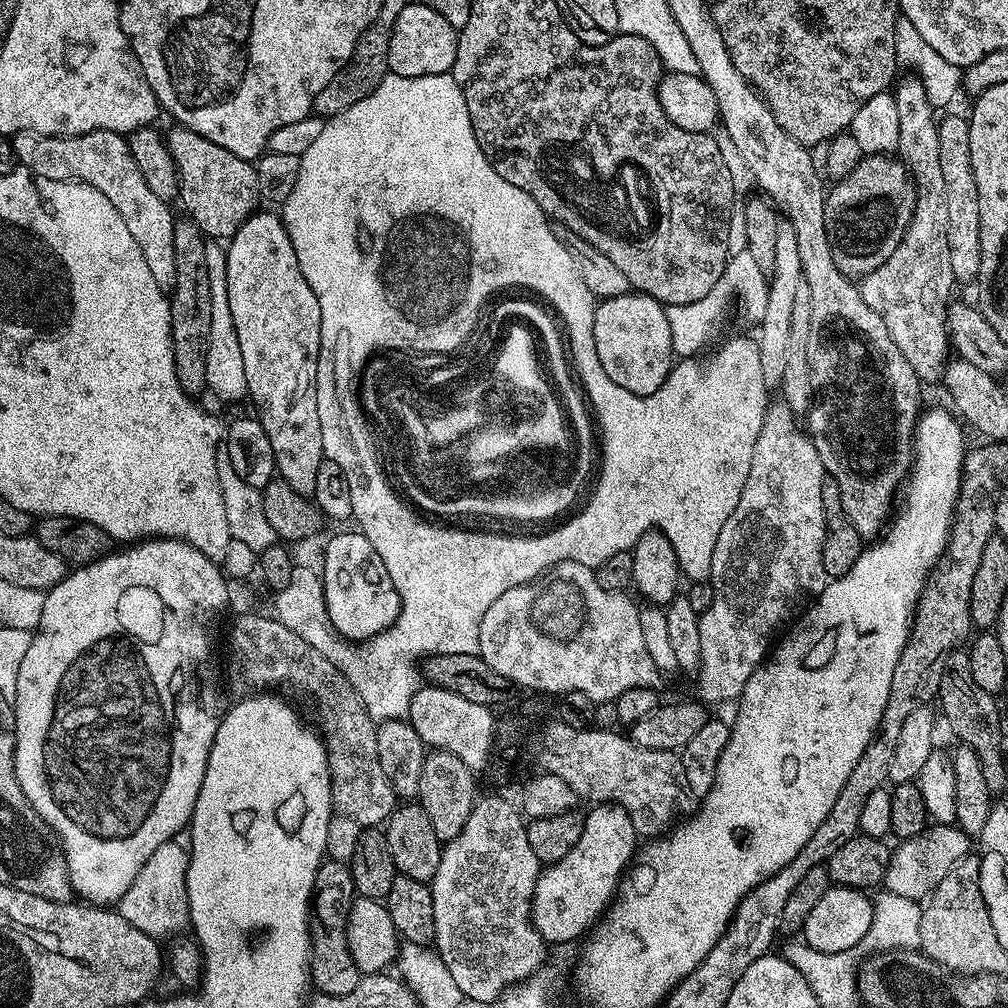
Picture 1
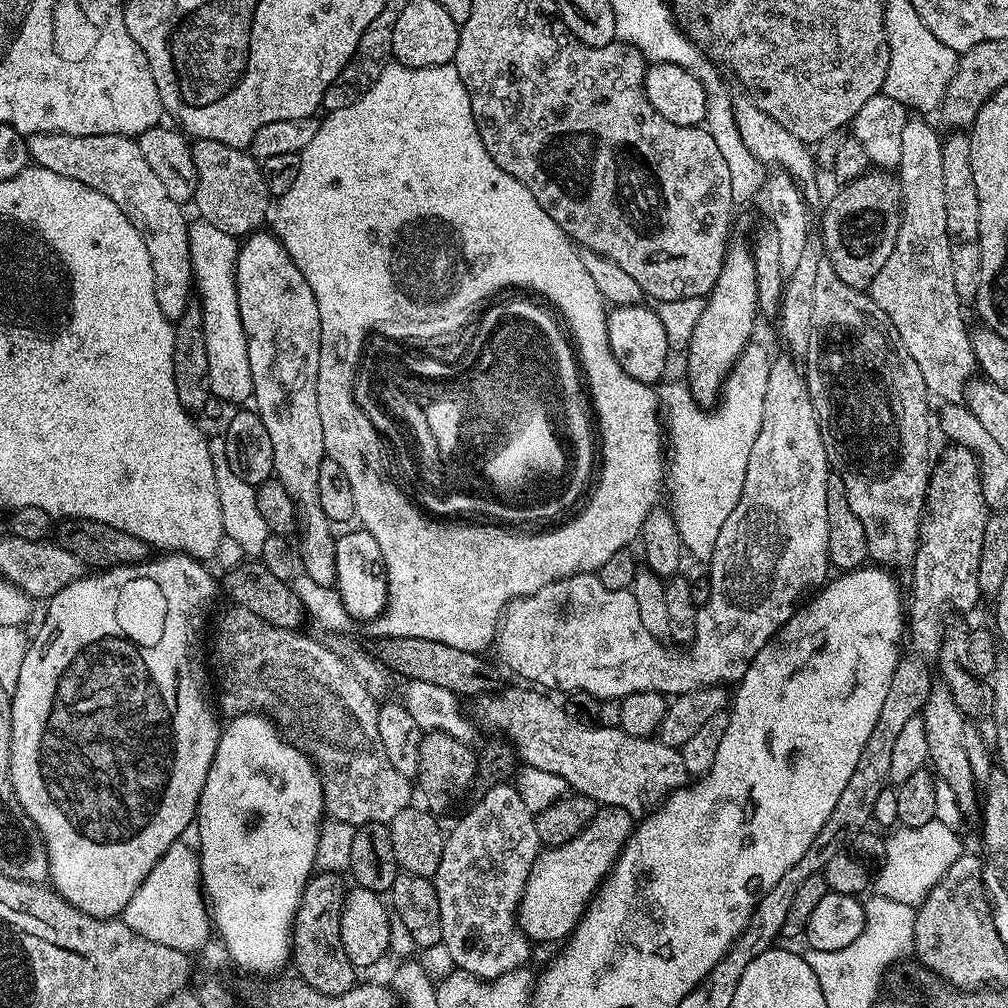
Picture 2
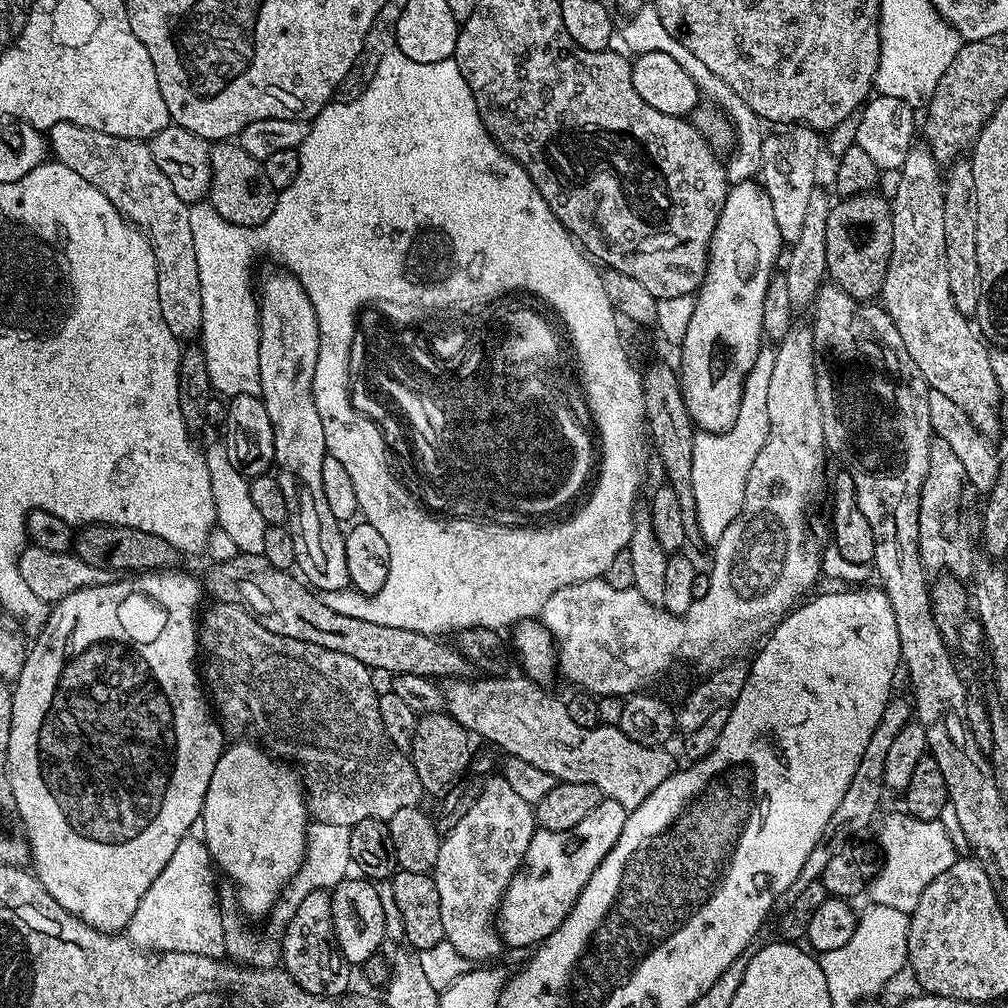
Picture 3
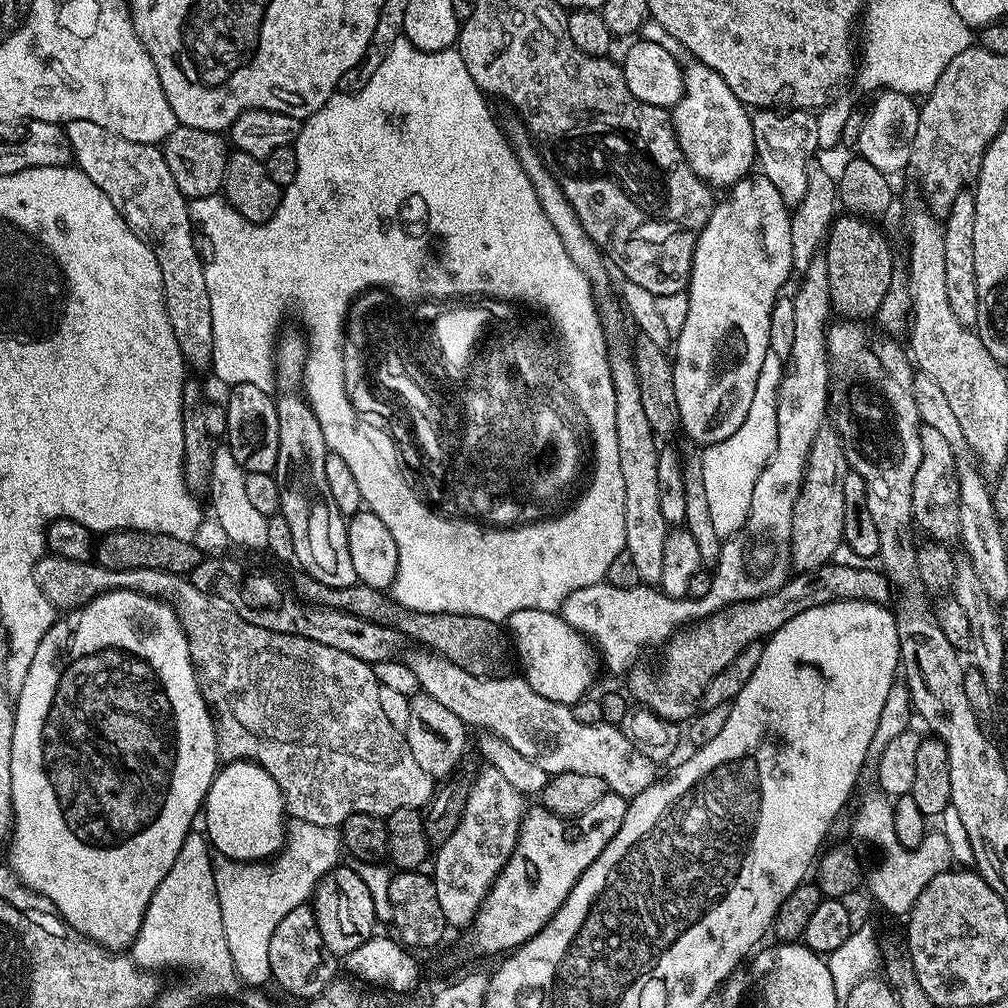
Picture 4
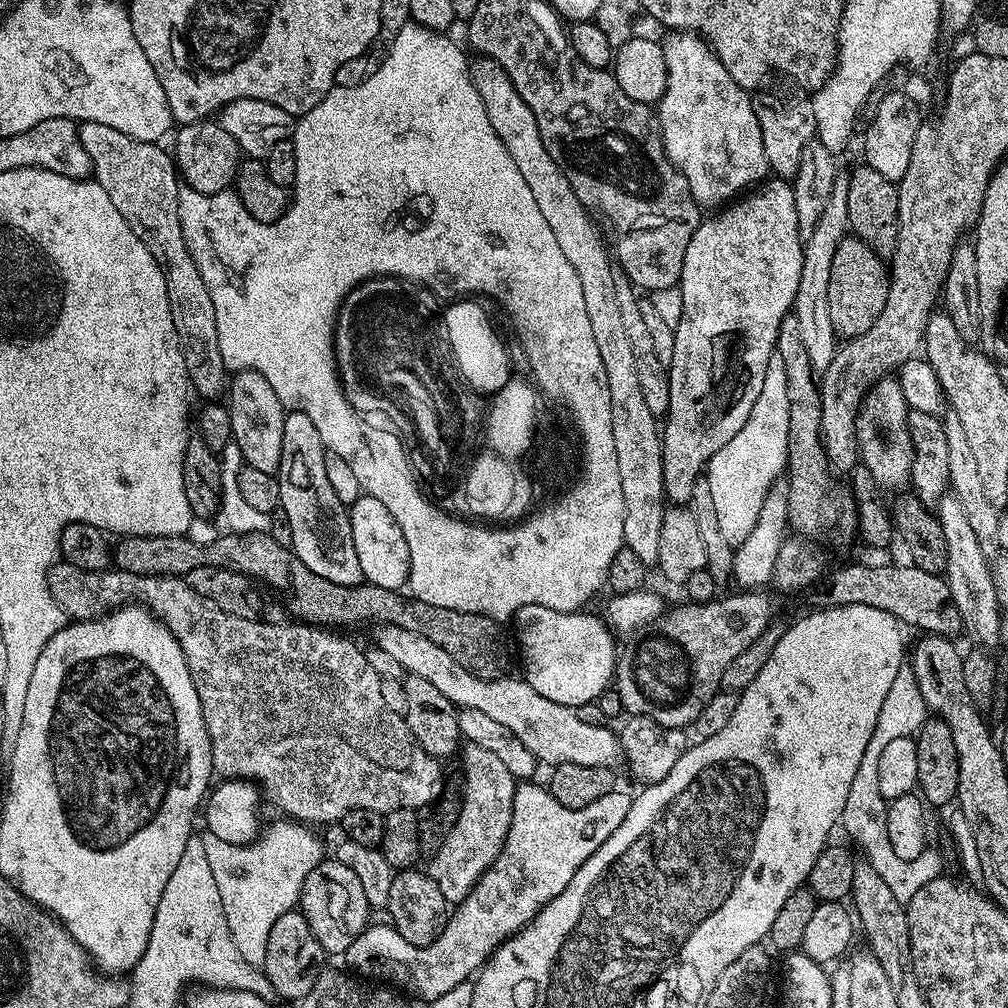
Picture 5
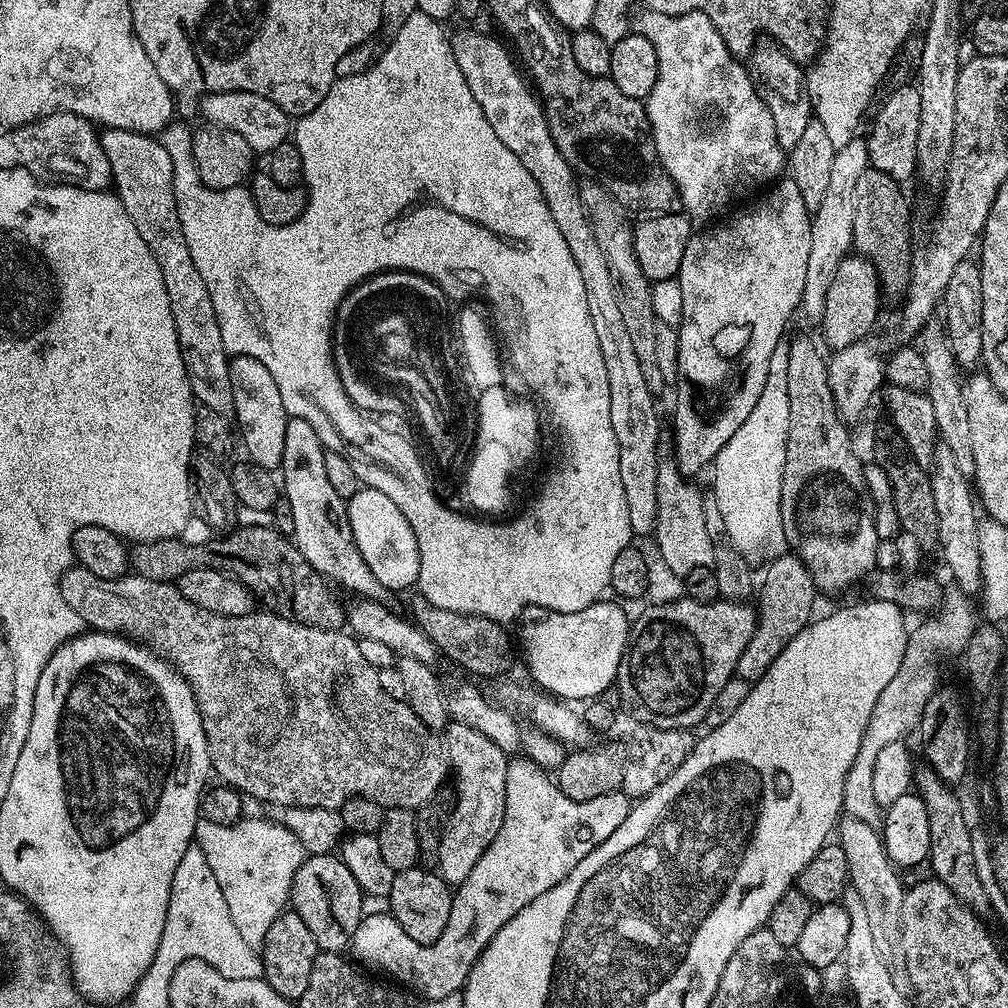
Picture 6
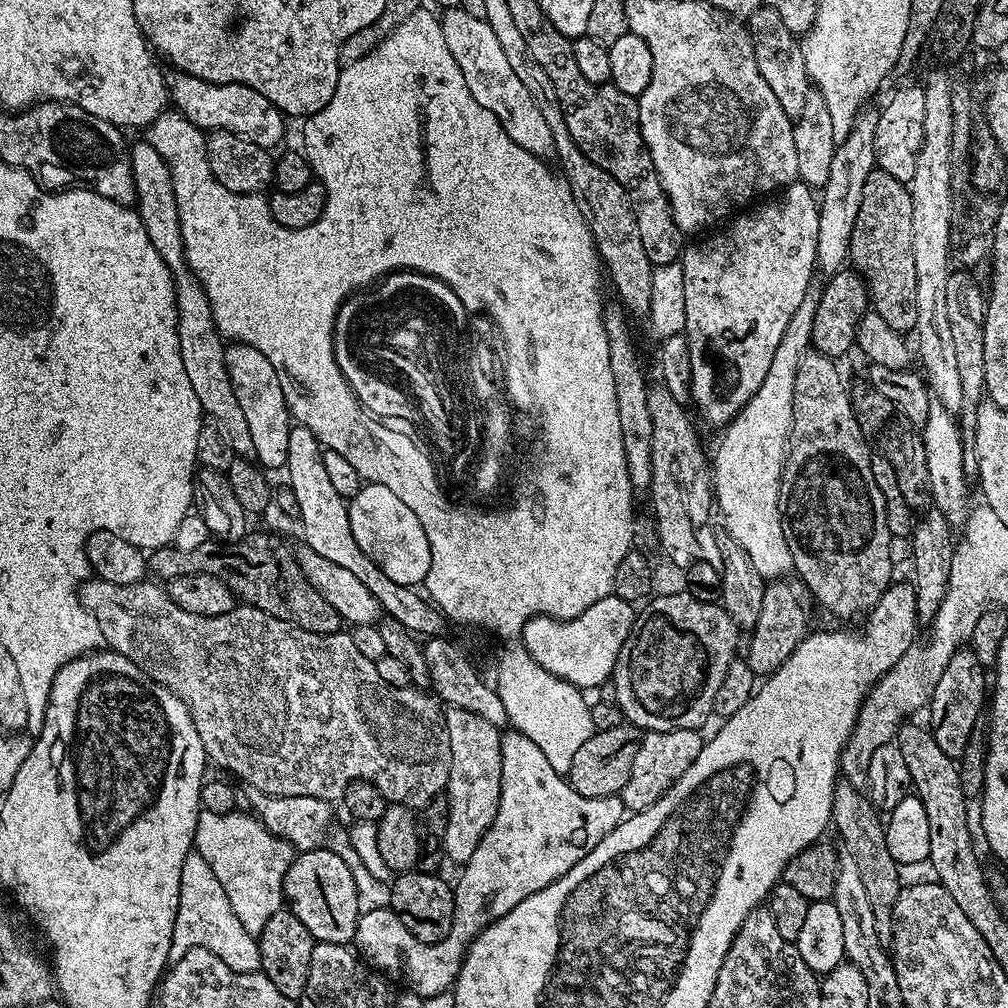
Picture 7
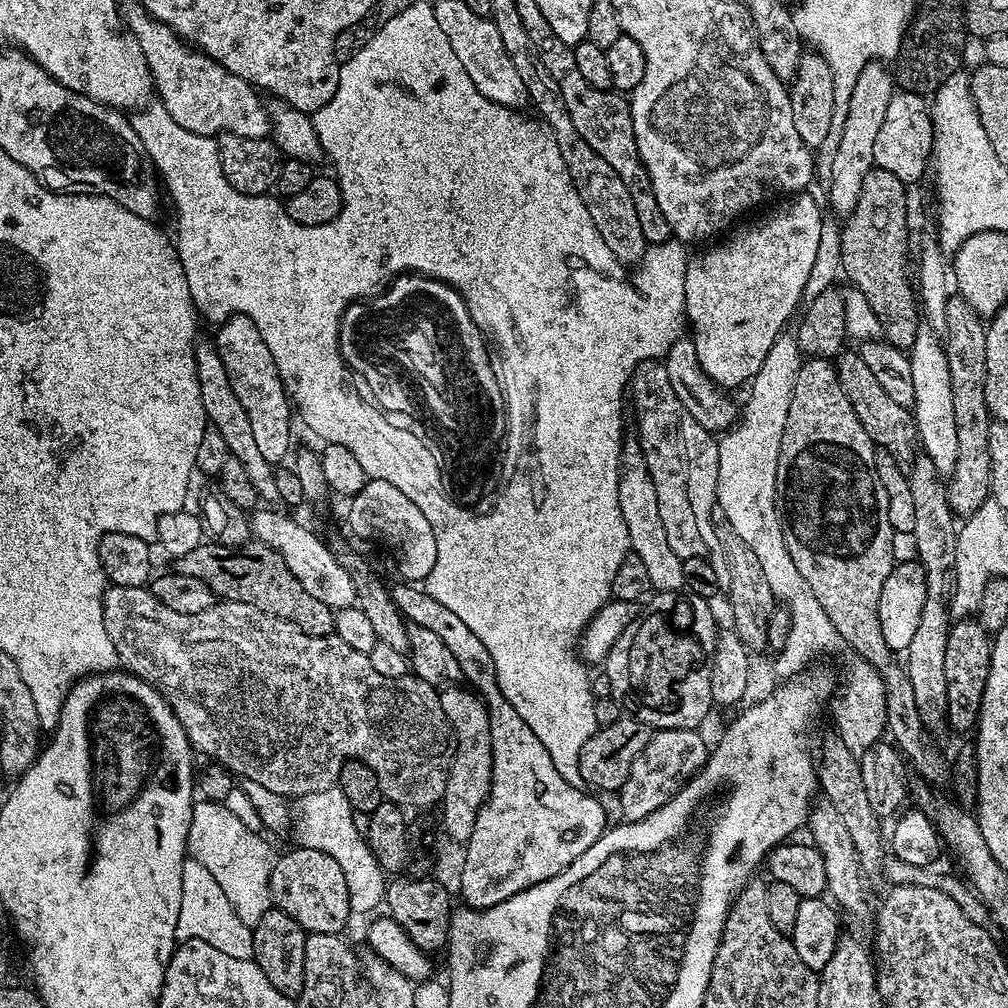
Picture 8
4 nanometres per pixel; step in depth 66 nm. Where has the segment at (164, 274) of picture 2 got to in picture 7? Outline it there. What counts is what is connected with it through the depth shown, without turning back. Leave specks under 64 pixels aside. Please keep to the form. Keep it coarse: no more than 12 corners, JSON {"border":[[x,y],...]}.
{"border":[[131,145],[134,207],[176,287],[178,342],[200,411],[237,457],[250,426],[225,341],[184,257],[174,184]]}

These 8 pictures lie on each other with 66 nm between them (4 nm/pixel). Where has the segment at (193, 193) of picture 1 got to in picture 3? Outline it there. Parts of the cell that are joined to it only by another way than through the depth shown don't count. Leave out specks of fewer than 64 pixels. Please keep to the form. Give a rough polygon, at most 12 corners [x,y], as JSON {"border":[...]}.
{"border":[[216,142],[207,199],[224,224],[264,224],[276,205],[261,161]]}

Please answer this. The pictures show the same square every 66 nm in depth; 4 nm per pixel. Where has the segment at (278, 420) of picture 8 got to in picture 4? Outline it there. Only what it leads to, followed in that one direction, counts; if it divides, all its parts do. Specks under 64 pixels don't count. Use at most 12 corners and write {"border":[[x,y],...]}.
{"border":[[259,383],[231,385],[226,446],[245,473],[275,473],[278,412]]}

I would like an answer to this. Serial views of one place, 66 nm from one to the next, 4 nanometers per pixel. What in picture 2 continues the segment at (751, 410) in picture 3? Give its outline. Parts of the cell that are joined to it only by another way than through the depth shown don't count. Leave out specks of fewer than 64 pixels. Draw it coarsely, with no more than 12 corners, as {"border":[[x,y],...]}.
{"border":[[749,342],[714,410],[660,396],[680,467],[680,543],[711,561],[762,430],[773,363]]}

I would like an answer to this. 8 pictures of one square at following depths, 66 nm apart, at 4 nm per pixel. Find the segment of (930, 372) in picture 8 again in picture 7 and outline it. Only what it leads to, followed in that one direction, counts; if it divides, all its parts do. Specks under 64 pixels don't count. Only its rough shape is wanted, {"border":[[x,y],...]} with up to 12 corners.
{"border":[[933,402],[922,425],[931,503],[950,526],[968,521],[966,444]]}

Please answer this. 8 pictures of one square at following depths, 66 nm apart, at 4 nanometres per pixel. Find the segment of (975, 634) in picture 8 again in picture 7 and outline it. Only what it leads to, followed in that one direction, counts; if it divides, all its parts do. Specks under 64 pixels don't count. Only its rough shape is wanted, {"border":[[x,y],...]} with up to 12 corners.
{"border":[[959,648],[931,685],[934,742],[959,761],[985,711],[986,668]]}

